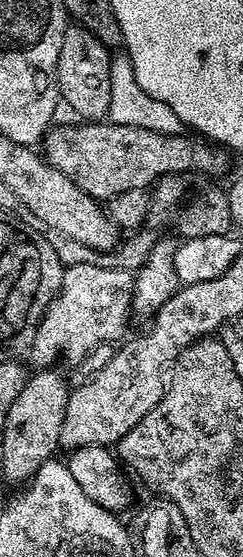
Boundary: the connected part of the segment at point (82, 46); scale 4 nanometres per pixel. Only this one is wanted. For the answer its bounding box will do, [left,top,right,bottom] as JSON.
[56,23,113,123]

